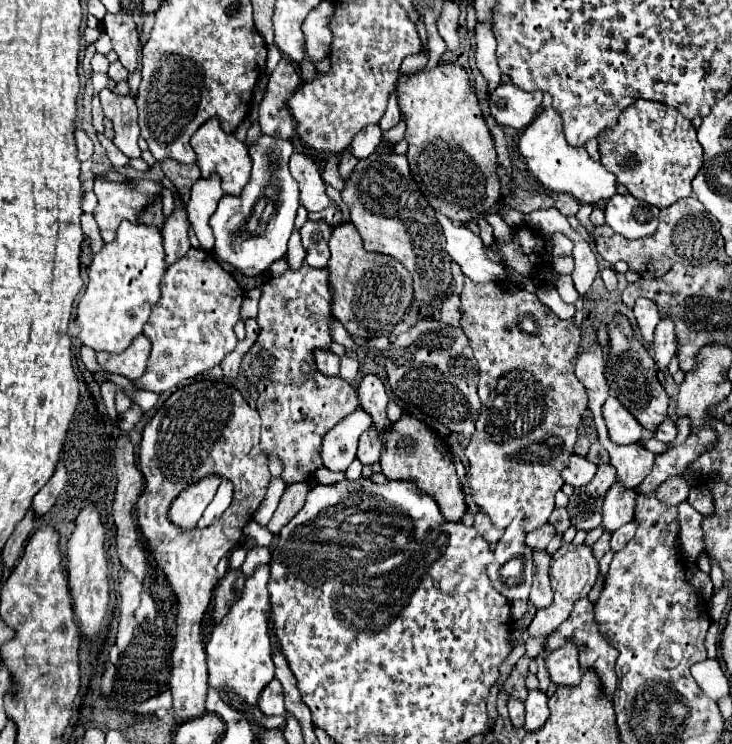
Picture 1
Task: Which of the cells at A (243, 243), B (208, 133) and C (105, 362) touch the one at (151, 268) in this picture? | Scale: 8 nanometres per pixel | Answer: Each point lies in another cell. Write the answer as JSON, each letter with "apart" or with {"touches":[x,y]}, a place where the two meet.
{"A":"apart","B":"apart","C":{"touches":[122,350]}}

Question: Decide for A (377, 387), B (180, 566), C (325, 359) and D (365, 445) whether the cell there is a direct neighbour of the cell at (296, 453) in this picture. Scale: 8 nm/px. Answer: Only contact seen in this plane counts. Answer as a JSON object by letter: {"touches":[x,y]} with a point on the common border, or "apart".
{"A":{"touches":[357,398]},"B":{"touches":[260,429]},"C":{"touches":[317,367]},"D":"apart"}

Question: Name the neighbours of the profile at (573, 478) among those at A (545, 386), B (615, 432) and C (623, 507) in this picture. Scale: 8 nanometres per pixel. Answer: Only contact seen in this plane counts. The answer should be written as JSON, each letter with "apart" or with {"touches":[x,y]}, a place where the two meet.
{"A":{"touches":[564,468]},"B":"apart","C":"apart"}

